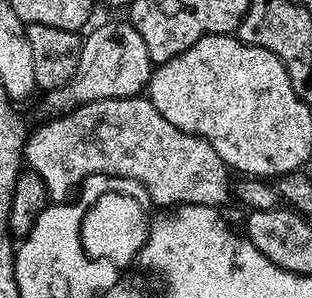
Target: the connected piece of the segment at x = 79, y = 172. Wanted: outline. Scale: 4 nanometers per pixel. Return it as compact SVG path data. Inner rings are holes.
M140 95L127 98L107 98L99 102L87 102L75 110L65 112L44 121L37 129L30 131L25 137L24 163L28 171L39 174L43 178L43 186L47 190L49 200L65 202L69 196L80 189L81 183L89 176L124 176L127 180L139 182L149 192L149 199L154 205L180 206L183 204L221 203L231 196L231 172L225 167L219 154L207 142L198 136L179 130L179 126L171 126L159 110L147 98Z

